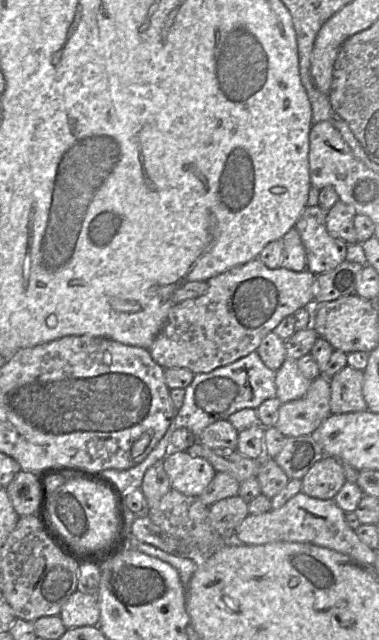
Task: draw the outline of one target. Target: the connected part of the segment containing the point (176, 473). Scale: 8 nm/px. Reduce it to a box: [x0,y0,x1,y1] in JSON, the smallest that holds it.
[163,452,216,497]

